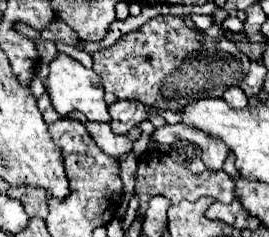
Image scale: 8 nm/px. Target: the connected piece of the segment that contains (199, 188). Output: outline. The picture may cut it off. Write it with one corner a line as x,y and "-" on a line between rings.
145,152
141,158
139,158
139,166
137,166
137,184
135,184
135,192
139,194
139,210
145,212
147,210
147,202
153,198
153,196
165,196
169,198
173,204
179,204
181,200
189,200
189,202
195,202
197,198
201,196
211,196
215,198
217,202
223,202
223,204
229,204
233,198
235,198
235,184
233,180
225,174
225,172
211,172
211,170
205,170
203,174
193,174
189,172
187,168
179,166
177,162
173,162
167,154
163,152

